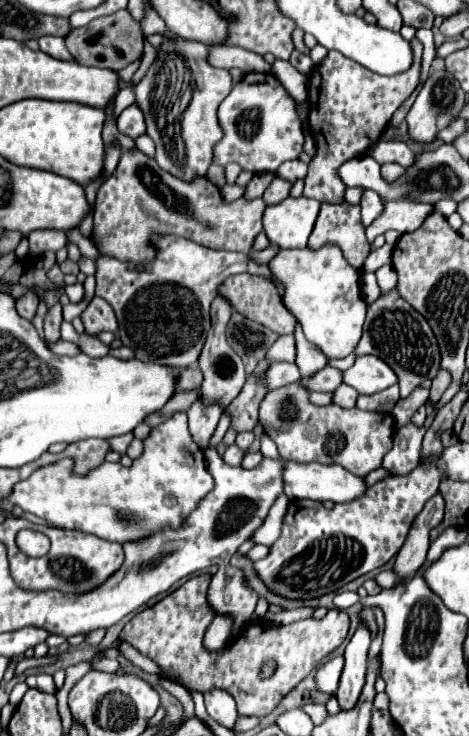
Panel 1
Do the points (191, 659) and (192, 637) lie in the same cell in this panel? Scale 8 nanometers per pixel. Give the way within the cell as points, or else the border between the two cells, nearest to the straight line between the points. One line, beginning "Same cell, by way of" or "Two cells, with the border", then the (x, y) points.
Same cell, by way of (190, 648)

